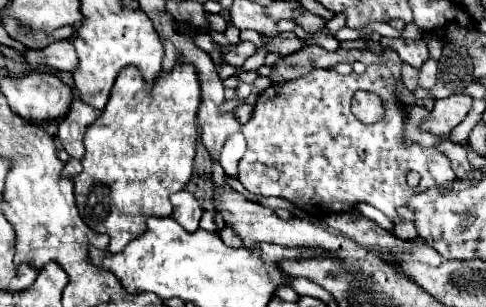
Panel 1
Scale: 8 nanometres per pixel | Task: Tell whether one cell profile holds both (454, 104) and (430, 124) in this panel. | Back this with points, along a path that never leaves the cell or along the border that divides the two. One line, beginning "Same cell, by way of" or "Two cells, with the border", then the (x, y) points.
Same cell, by way of (441, 118)

